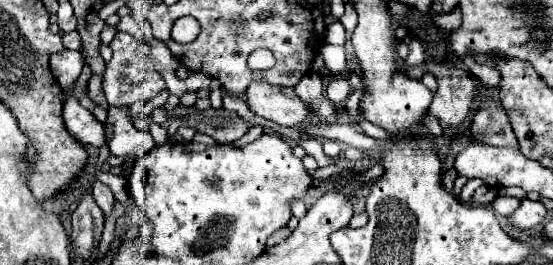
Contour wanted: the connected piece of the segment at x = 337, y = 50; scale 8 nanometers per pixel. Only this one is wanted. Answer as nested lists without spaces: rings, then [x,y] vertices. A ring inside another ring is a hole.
[[[324,43],[322,47],[322,57],[326,67],[332,69],[332,73],[340,73],[346,67],[346,53],[342,45],[332,45],[332,43]]]

